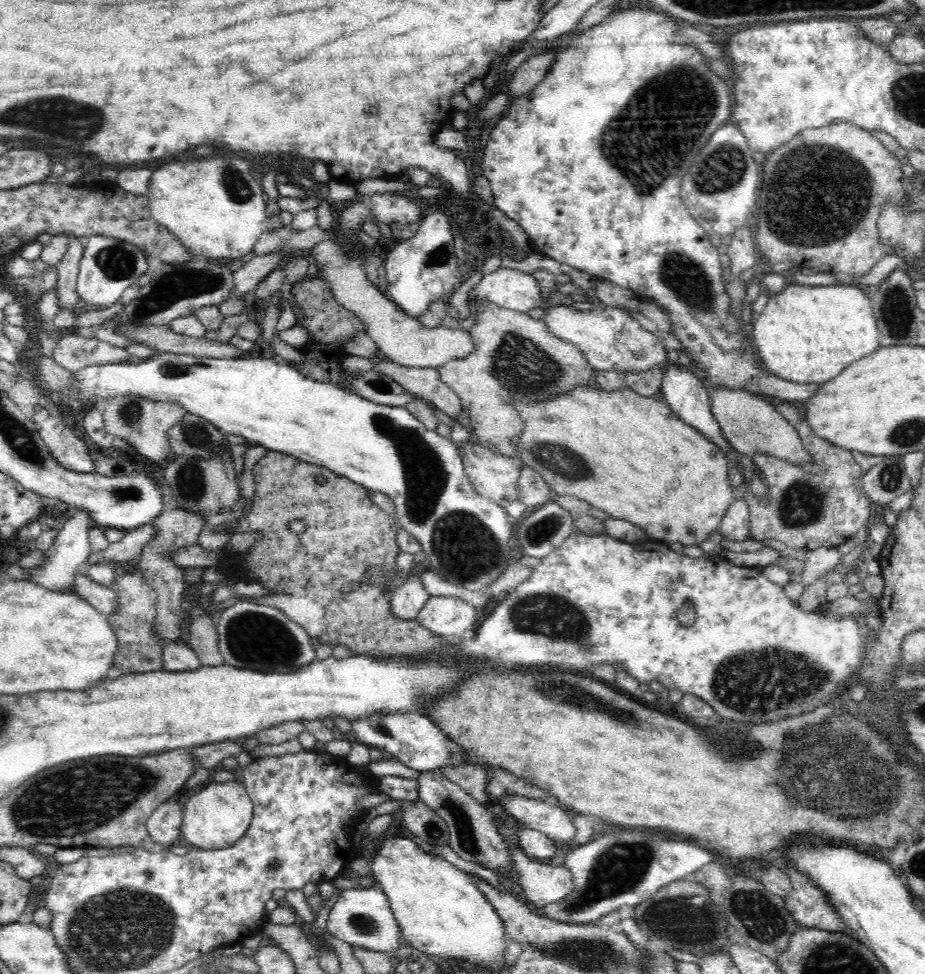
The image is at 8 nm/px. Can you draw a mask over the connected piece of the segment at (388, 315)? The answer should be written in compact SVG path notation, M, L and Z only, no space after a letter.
M322 239L310 248L310 255L314 258L320 275L330 283L334 299L364 323L367 334L378 345L378 350L390 359L389 362L409 368L438 369L456 358L466 358L476 350L468 326L450 329L440 325L431 329L424 327L418 319L408 316L369 281L361 265L361 258L353 254L352 248L343 248L332 239Z

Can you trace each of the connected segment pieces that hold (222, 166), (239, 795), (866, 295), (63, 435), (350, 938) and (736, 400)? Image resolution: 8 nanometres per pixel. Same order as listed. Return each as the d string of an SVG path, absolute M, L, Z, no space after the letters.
M200 158L166 164L153 171L147 197L150 214L165 226L195 258L214 258L236 264L256 244L266 222L266 195L246 160L240 158Z
M234 780L225 783L213 781L202 790L197 790L183 806L183 812L181 833L184 840L203 850L234 846L248 832L254 816L253 802L245 786Z
M787 284L782 291L769 297L753 323L753 335L764 367L772 375L799 384L822 384L833 380L848 366L880 347L870 292L858 286L802 286Z
M36 406L35 413L34 423L44 439L44 444L50 449L52 457L56 458L56 463L60 463L67 470L81 474L92 473L96 470L89 446L76 436L74 430L51 416L46 408Z
M374 885L371 888L344 890L330 911L327 931L352 946L360 946L372 952L391 954L400 946L400 925L390 909L387 895Z
M713 388L709 389L709 396L714 419L718 421L724 438L739 454L750 457L754 453L764 453L794 465L812 464L813 460L803 447L798 431L776 412L771 403L744 389Z

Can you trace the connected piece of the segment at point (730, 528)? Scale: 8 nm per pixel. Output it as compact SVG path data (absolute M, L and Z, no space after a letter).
M737 497L724 514L719 533L728 542L740 542L750 536L749 506L745 498Z

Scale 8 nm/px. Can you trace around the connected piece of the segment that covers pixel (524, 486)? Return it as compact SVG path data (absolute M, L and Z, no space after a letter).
M530 466L521 468L520 478L517 482L518 499L529 509L538 508L549 501L548 496L552 493L550 487L540 474Z

